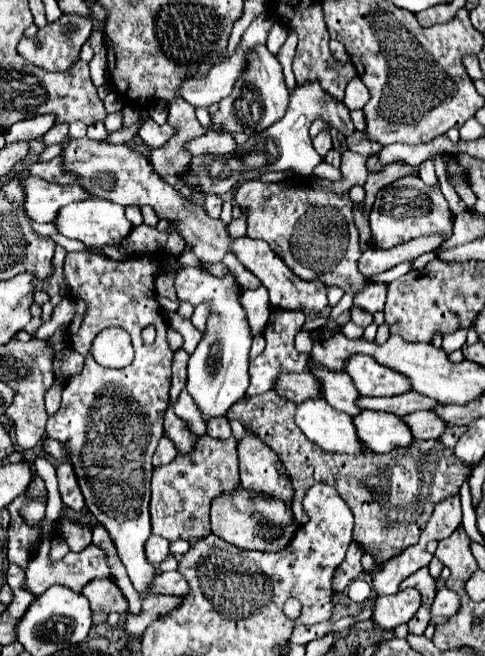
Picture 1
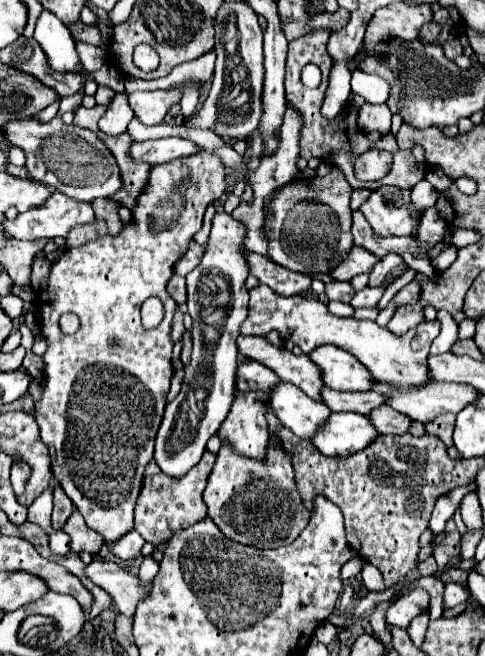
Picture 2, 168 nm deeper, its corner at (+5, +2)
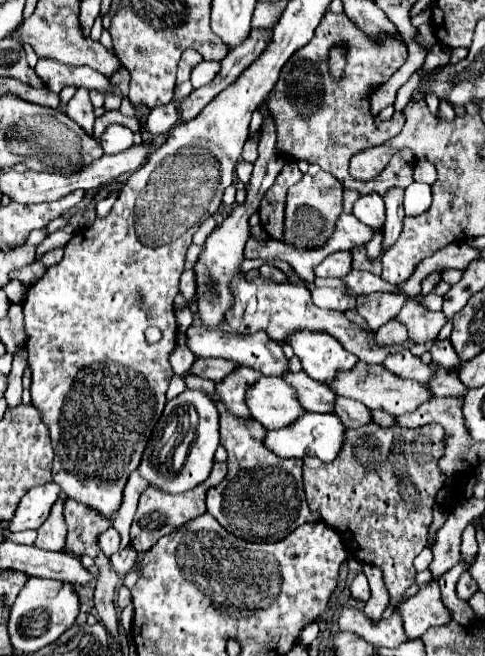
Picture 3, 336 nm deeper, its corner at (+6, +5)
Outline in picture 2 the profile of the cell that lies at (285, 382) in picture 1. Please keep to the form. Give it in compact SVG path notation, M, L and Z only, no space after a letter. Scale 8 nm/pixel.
M239 361L235 383L237 383L237 391L269 393L271 387L275 387L279 383L279 379L271 369L259 367L259 363L255 363L255 361Z

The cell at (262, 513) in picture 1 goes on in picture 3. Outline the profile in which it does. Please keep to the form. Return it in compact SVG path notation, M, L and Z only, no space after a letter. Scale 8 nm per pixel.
M196 374L186 376L188 388L202 388L210 392L218 404L220 412L220 444L228 452L228 474L226 478L206 492L208 512L232 534L248 538L252 542L278 542L294 532L304 522L314 522L314 516L308 510L304 488L302 488L302 460L300 458L282 458L266 448L266 428L254 420L240 420L222 408L216 398L214 382L198 378Z

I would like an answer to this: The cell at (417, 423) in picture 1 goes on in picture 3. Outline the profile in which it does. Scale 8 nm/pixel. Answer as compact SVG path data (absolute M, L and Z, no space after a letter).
M338 398L334 412L344 420L348 428L360 428L364 424L372 424L372 412L364 404L358 404L356 400L350 398Z

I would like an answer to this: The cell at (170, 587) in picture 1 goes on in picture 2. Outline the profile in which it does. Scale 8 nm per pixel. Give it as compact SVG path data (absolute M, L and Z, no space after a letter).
M103 557L93 559L85 567L85 577L105 589L113 597L119 613L125 617L133 617L139 599L143 599L143 593L149 589L149 585L139 585L137 575L127 571L123 565Z

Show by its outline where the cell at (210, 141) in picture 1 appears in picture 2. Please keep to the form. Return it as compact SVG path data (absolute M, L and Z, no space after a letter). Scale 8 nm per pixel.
M153 139L153 141L133 141L129 149L129 157L133 161L149 163L149 165L159 165L167 163L173 159L181 159L187 155L193 155L199 147L193 141L187 139Z

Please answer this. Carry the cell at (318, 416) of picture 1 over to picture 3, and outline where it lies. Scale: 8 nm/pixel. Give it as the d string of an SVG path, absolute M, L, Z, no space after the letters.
M262 376L246 394L246 404L252 418L268 430L286 428L306 414L296 390L278 376Z

